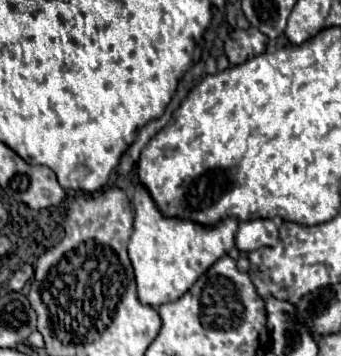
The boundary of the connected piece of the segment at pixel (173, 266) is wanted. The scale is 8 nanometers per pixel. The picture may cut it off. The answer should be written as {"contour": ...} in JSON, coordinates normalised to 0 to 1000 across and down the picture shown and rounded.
{"contour":[[[422,520],[393,525],[393,649],[375,677],[375,716],[405,795],[405,840],[428,857],[463,862],[475,851],[534,834],[633,728],[686,694],[698,615],[663,610],[633,632],[592,632],[557,615],[487,610],[452,570]]]}

